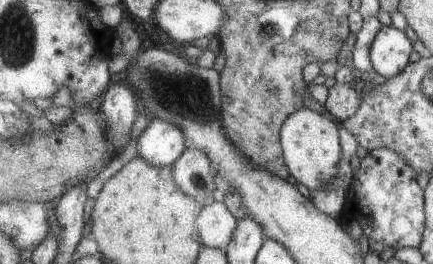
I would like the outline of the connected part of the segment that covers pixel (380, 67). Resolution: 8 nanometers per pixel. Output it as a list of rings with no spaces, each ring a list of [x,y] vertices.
[[[394,25],[384,26],[373,43],[372,61],[375,72],[385,76],[398,76],[412,63],[415,43],[405,30]]]

